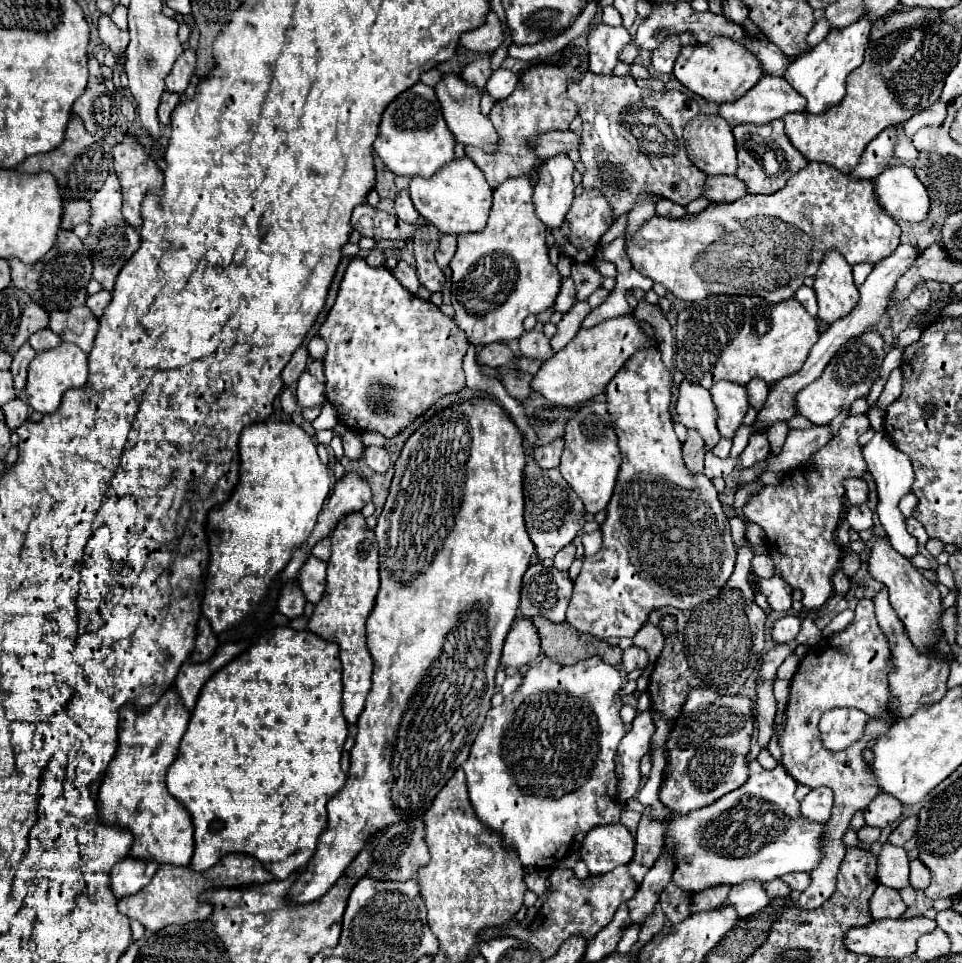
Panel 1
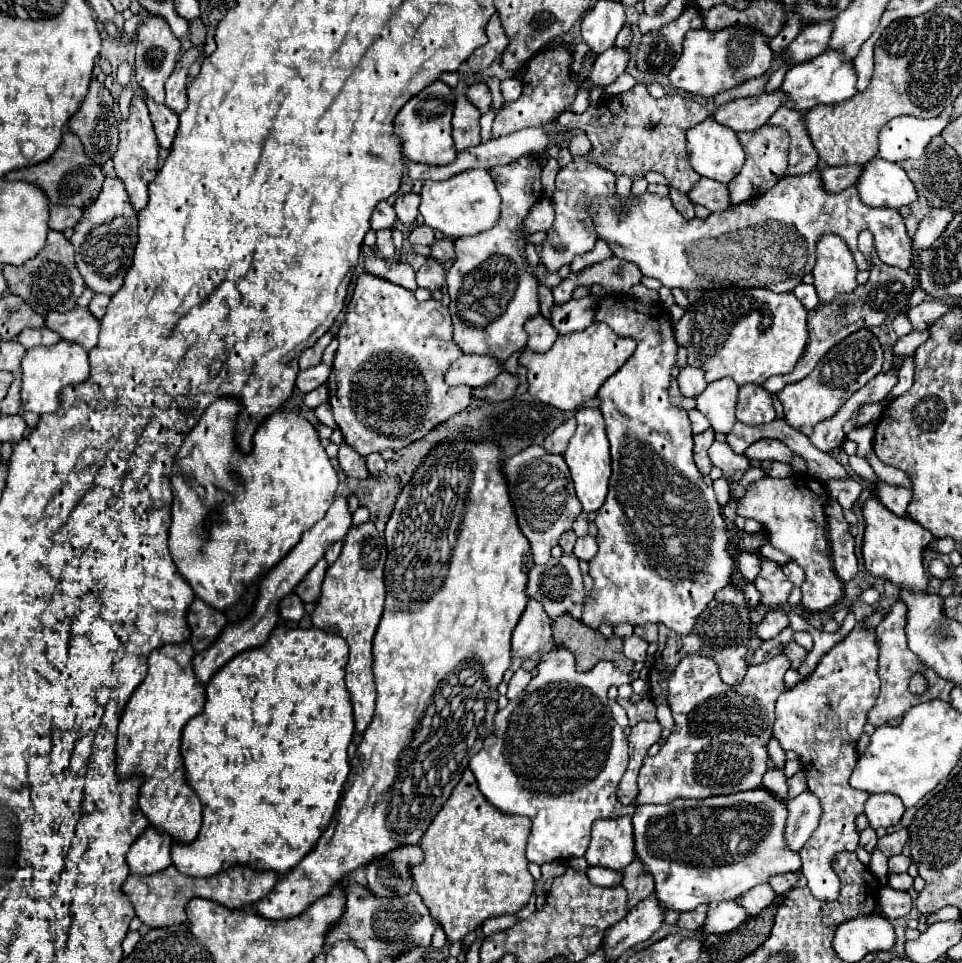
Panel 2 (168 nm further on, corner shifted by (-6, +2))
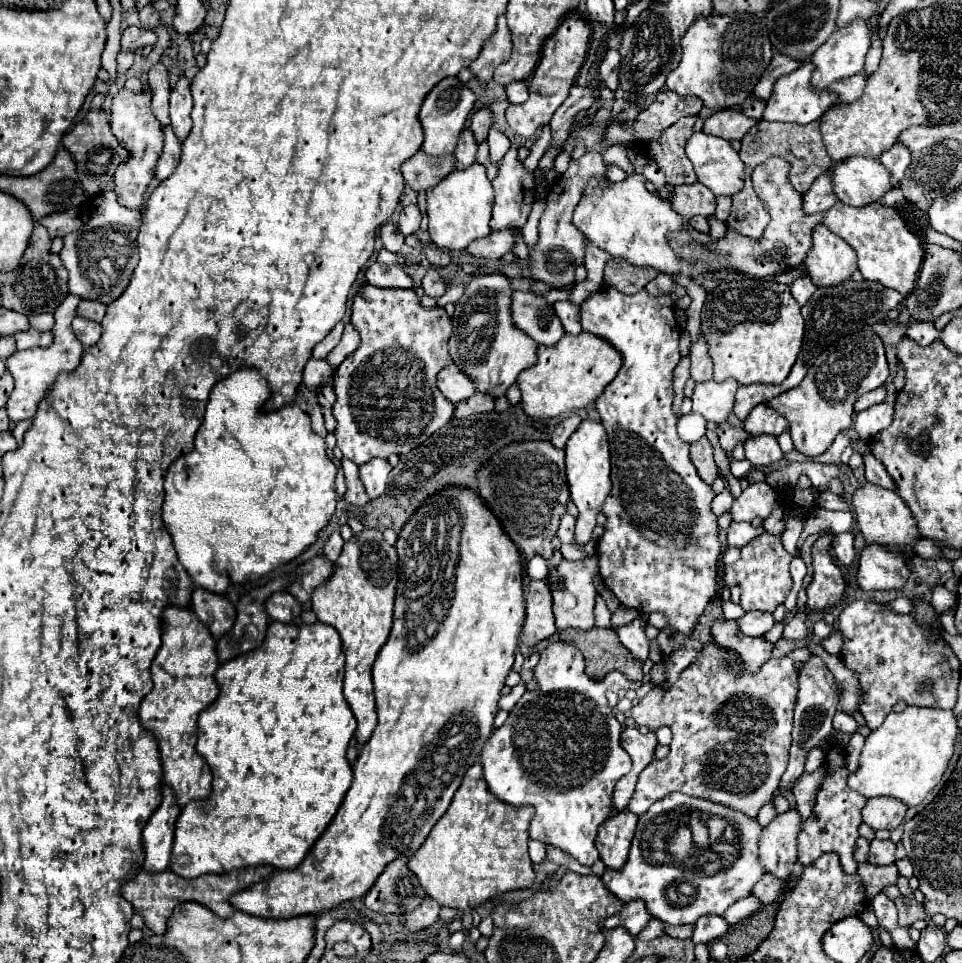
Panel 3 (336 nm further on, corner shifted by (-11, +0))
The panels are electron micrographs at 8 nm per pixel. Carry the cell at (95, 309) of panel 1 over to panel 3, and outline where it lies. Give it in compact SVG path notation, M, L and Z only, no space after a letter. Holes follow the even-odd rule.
M80 301L76 307L78 317L92 319L96 323L100 323L104 319L104 313L106 313L106 305L102 305L100 301Z

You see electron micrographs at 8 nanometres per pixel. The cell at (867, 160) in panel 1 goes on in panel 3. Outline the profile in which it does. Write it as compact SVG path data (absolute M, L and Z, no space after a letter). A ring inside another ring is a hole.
M824 173L812 183L808 193L804 195L802 209L804 209L804 213L820 213L820 211L828 211L836 201L838 199L832 191L830 173Z

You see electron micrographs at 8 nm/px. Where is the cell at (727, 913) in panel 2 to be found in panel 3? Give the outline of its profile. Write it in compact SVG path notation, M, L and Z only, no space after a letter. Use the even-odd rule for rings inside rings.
M720 915L700 917L694 925L694 933L690 939L694 943L710 943L716 937L722 937L726 931L728 931L728 923Z

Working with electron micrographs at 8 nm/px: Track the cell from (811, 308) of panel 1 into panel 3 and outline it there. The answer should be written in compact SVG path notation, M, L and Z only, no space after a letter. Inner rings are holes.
M798 277L790 283L790 293L800 305L804 305L814 291L816 291L816 285L810 281L810 277Z

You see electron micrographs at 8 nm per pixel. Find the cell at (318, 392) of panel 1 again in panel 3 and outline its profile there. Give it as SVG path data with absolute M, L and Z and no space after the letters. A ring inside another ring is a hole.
M310 357L308 359L308 363L306 363L306 369L304 369L304 383L308 385L308 387L320 387L320 383L326 379L326 377L330 377L334 373L334 369L322 359L314 359L314 357Z

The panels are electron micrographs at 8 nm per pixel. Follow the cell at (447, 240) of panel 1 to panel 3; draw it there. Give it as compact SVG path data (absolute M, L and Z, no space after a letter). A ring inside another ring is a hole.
M426 249L426 259L430 261L430 265L434 267L446 267L450 263L450 255L442 249Z

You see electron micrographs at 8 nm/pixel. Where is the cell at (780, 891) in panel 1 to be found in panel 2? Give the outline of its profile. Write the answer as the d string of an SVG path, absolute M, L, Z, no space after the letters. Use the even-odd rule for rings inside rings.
M769 883L753 887L751 891L747 891L747 893L743 893L739 897L739 903L747 909L749 915L757 915L765 907L769 907L773 901L775 901L775 891L773 891L773 887Z

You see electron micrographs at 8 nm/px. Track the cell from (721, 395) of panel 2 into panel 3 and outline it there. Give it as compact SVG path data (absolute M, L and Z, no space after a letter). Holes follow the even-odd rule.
M732 379L726 381L706 381L696 383L692 393L692 413L700 413L706 421L724 423L734 405L734 393L738 383Z

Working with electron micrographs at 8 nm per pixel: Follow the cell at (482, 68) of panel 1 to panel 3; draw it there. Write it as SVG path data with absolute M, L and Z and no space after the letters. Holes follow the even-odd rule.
M484 107L480 111L476 111L470 119L470 129L472 129L472 135L476 137L476 143L480 145L482 141L486 141L488 137L488 129L492 127L492 115L490 115L490 109Z

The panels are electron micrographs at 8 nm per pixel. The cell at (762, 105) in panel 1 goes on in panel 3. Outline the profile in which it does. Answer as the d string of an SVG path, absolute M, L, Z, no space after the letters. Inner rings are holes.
M738 107L736 109L724 109L724 111L716 111L712 117L708 117L704 121L704 133L708 135L716 135L722 137L726 141L734 141L734 139L742 139L750 127L754 127L756 121L746 117Z

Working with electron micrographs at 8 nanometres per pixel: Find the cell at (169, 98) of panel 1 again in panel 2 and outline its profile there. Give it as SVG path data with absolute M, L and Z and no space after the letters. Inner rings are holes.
M145 99L147 101L147 107L149 107L149 113L151 113L151 121L155 125L155 133L157 133L157 139L163 147L171 147L173 143L173 137L177 133L177 125L179 125L179 115L169 111L169 107L165 105L157 105L153 103L151 99Z

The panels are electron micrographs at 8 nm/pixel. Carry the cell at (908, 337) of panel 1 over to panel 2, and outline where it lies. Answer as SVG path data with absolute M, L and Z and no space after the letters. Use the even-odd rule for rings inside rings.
M899 313L899 315L897 315L893 320L892 326L898 337L908 335L913 331L912 325L908 320L906 313Z

